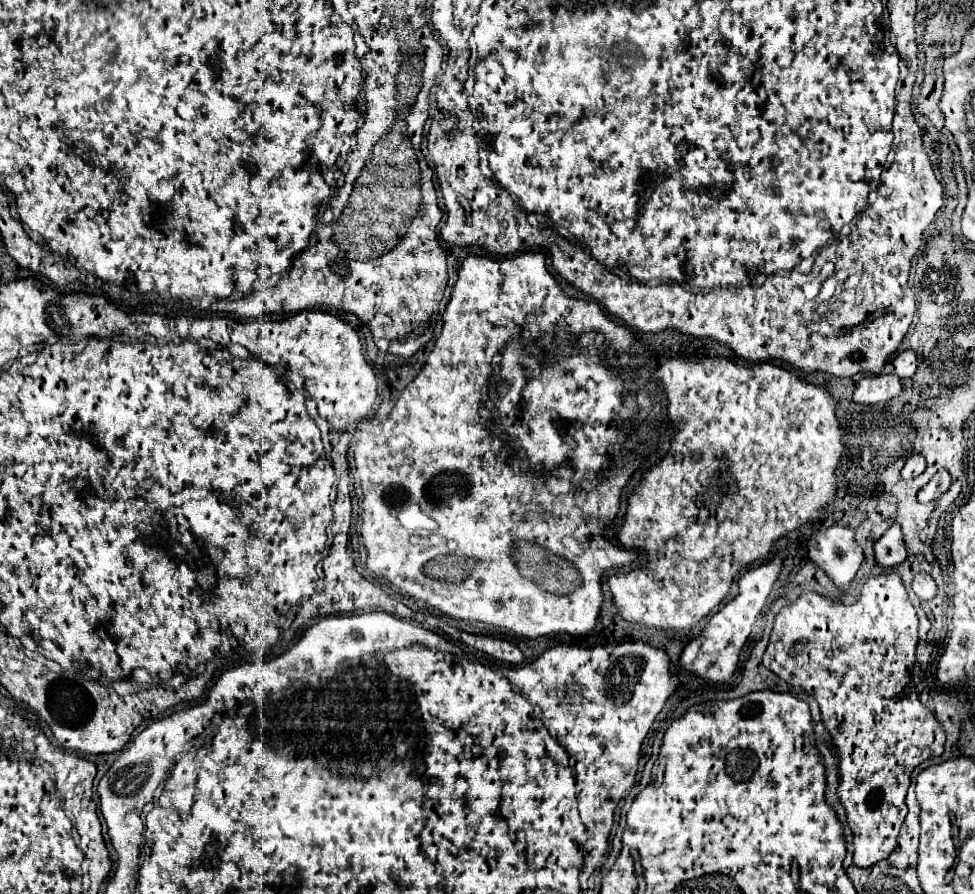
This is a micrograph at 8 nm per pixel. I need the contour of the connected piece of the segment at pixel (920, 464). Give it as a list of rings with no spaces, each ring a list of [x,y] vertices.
[[[911,455],[901,471],[901,477],[903,479],[913,479],[917,475],[921,475],[925,471],[925,459],[921,455]]]

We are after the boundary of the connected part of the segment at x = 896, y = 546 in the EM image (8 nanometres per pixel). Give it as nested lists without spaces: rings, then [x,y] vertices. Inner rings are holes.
[[[893,525],[877,543],[875,543],[875,561],[883,569],[897,567],[907,559],[907,549],[903,543],[903,533],[899,525]]]

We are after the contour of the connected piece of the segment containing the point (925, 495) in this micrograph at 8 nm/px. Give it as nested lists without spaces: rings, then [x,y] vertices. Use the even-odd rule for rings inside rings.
[[[945,469],[937,471],[935,477],[917,493],[917,501],[921,503],[929,503],[929,501],[935,501],[939,495],[943,495],[945,491],[949,491],[951,487],[951,477]]]

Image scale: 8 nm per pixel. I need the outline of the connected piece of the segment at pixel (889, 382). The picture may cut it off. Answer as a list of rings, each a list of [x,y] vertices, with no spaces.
[[[867,375],[857,381],[853,399],[861,405],[887,403],[901,393],[901,381],[897,375]]]

